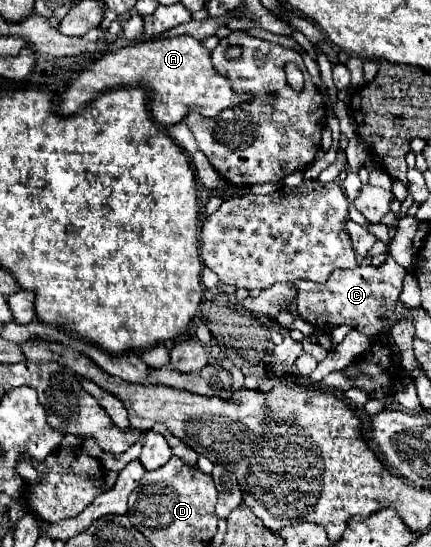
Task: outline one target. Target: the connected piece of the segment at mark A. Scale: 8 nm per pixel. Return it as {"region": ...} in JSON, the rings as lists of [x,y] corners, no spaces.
{"region":[[[177,36],[137,42],[133,46],[101,56],[67,86],[57,104],[57,112],[61,116],[71,116],[107,90],[135,86],[149,90],[151,116],[161,126],[177,124],[189,112],[199,112],[201,116],[211,118],[217,116],[221,110],[233,108],[249,98],[247,94],[233,92],[229,80],[213,70],[211,52],[199,40],[191,36]]]}

